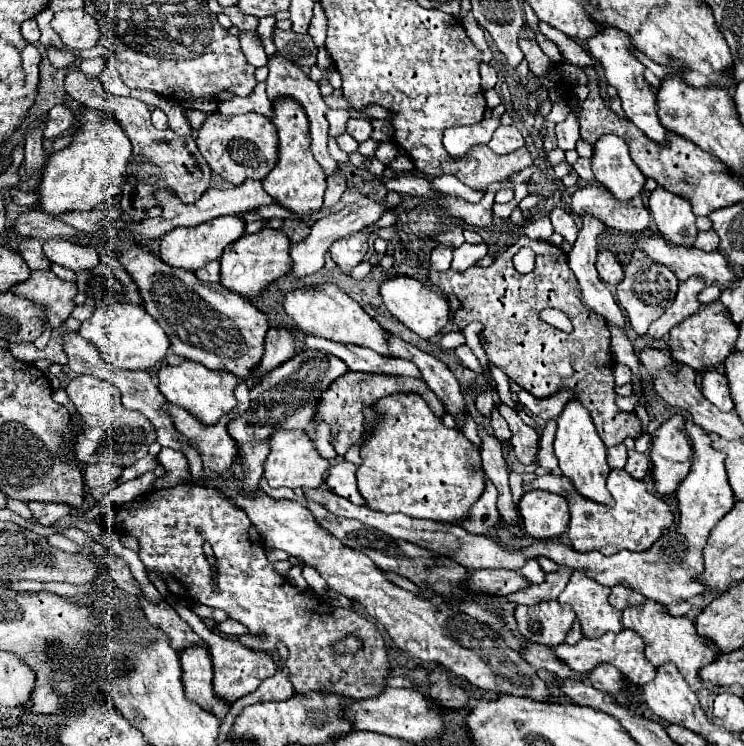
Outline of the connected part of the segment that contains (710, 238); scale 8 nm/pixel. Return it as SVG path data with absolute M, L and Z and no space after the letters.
M714 230L698 232L698 236L694 240L694 248L700 248L700 250L712 252L712 250L718 250L718 246L720 246L720 238L718 238L718 234Z

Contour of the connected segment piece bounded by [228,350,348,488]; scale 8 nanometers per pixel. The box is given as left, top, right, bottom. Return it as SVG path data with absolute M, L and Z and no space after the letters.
M304 350L302 354L294 354L282 366L262 376L256 388L250 390L250 408L228 424L228 432L234 434L234 440L238 442L242 452L242 460L234 464L234 472L238 472L238 476L246 476L246 484L250 484L250 488L254 488L254 484L258 484L262 478L262 460L266 460L266 438L270 436L270 432L278 428L306 430L318 412L320 396L330 388L334 378L340 378L346 372L348 368L336 356L316 350Z

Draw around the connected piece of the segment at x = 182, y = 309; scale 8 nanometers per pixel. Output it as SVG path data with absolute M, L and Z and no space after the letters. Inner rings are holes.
M120 240L116 246L120 250L120 264L126 268L126 272L132 276L132 280L138 284L138 292L142 296L142 306L168 334L168 338L172 342L172 346L170 346L172 352L186 360L200 362L210 370L228 370L238 380L244 380L248 376L250 368L254 368L254 364L258 364L258 360L262 358L264 336L270 328L266 314L260 312L258 308L254 308L240 294L224 288L220 282L202 282L196 278L194 272L170 268L150 248L140 246L134 240Z

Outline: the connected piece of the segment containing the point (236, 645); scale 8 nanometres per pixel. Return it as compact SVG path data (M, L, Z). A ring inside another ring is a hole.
M176 602L174 608L180 614L180 618L184 622L188 622L190 628L208 644L208 650L210 650L212 662L214 662L214 690L216 690L216 696L222 696L224 700L234 702L240 696L254 692L260 686L262 680L266 680L266 678L276 674L278 666L268 666L268 664L274 664L274 660L268 658L268 654L264 650L258 652L258 650L248 648L246 644L242 644L238 638L226 638L226 636L220 636L220 634L212 632L206 626L206 622L198 614L190 612L190 608L184 602Z

